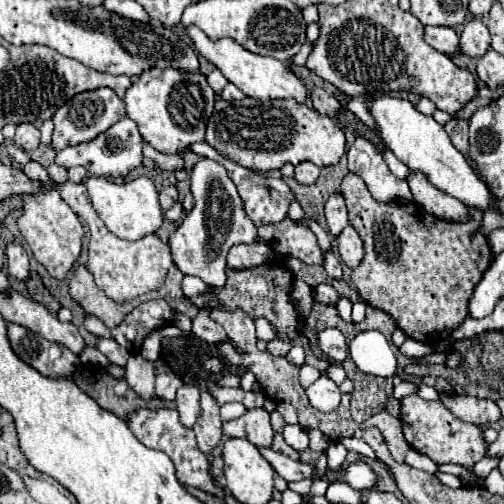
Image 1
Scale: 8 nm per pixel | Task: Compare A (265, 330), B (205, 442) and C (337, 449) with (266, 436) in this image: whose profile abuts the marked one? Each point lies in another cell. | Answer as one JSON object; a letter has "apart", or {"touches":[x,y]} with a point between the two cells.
{"A":"apart","B":{"touches":[221,430]},"C":"apart"}

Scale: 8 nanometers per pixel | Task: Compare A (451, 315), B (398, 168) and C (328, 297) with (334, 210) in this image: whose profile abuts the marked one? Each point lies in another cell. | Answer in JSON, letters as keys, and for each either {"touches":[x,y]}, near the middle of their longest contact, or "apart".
{"A":{"touches":[345,207]},"B":"apart","C":"apart"}

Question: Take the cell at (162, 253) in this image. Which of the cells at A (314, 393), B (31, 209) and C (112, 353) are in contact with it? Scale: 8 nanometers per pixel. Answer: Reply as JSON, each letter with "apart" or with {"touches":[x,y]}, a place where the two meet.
{"A":"apart","B":{"touches":[66,202]},"C":"apart"}

